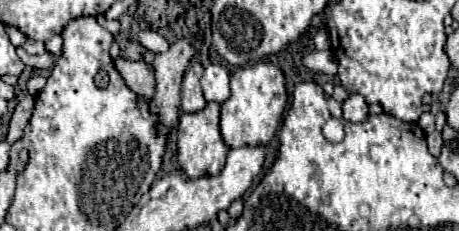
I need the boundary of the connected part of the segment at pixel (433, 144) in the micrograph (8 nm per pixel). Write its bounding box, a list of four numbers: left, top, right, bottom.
[426,131,442,157]

